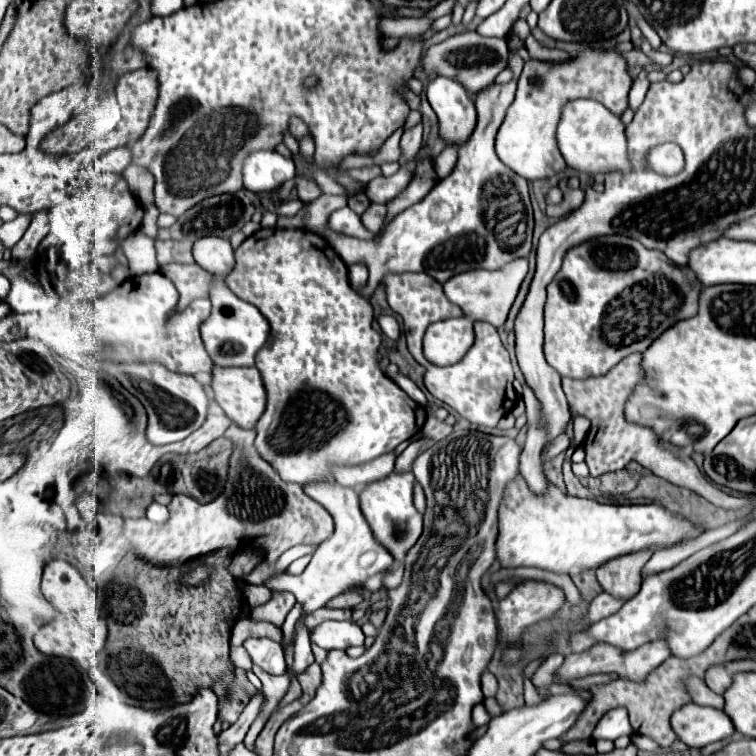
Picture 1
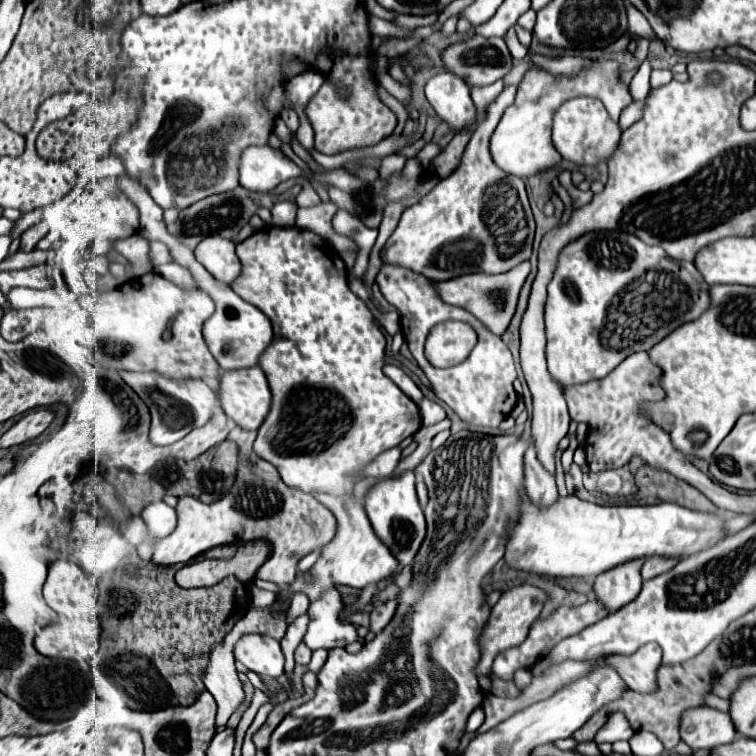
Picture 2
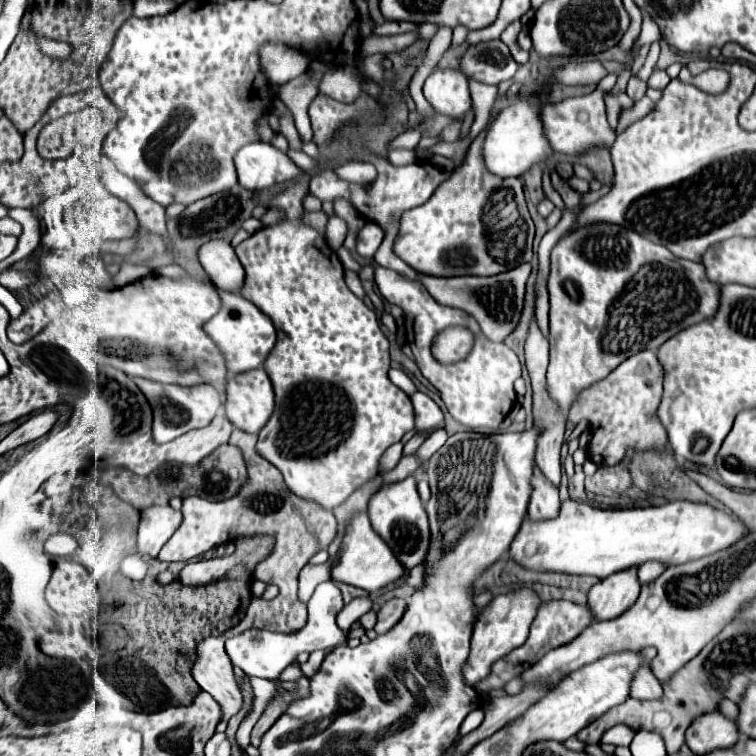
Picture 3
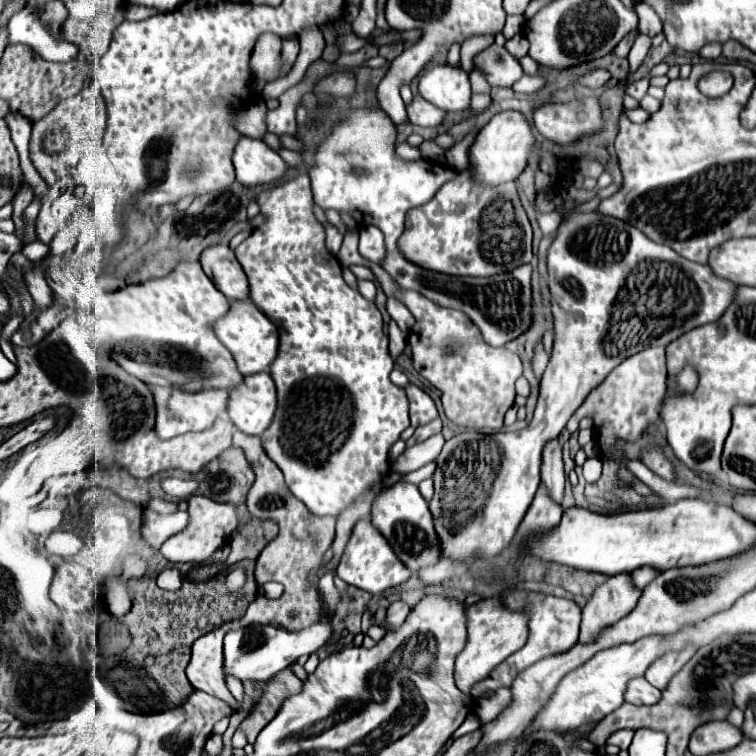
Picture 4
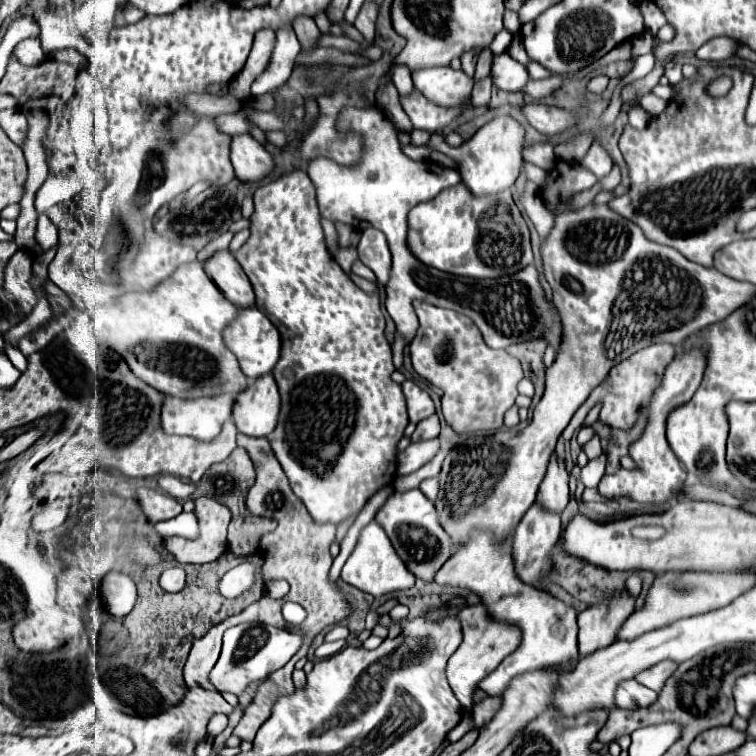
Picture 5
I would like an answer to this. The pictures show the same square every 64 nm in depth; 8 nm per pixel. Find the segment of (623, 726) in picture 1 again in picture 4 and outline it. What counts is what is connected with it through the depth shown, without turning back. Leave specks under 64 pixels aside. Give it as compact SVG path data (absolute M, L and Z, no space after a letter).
M620 730L620 732L616 732L616 734L612 734L612 736L608 738L608 744L616 744L616 746L620 746L622 750L628 750L628 746L630 746L632 742L632 736L634 736L632 730Z

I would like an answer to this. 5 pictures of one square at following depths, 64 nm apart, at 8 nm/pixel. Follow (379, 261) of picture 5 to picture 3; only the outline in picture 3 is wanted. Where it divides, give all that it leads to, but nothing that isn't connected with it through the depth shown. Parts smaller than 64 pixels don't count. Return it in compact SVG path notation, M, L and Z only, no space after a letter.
M366 224L360 232L358 232L358 240L356 240L356 250L360 256L370 256L374 258L376 250L380 248L384 238L384 232L378 224Z

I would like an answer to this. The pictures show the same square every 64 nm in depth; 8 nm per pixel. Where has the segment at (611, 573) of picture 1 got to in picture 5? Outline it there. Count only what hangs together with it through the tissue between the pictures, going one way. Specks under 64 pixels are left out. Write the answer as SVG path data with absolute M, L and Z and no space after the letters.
M622 592L620 598L600 602L578 614L578 650L580 656L610 646L618 638L618 630L634 612L636 598Z

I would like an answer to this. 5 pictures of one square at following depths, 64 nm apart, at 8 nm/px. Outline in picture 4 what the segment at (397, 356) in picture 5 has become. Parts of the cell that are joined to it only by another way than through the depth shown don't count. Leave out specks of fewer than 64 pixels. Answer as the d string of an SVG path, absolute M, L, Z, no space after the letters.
M391 320L388 326L389 351L393 360L403 352L407 344L407 334L402 332L396 322Z

